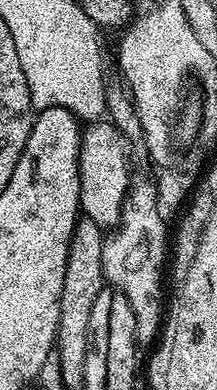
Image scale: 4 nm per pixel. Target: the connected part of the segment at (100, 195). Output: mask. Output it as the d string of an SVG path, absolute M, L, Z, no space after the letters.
M110 120L85 125L80 135L80 208L85 217L94 220L101 228L114 228L120 222L120 209L130 185L128 146L130 140Z

